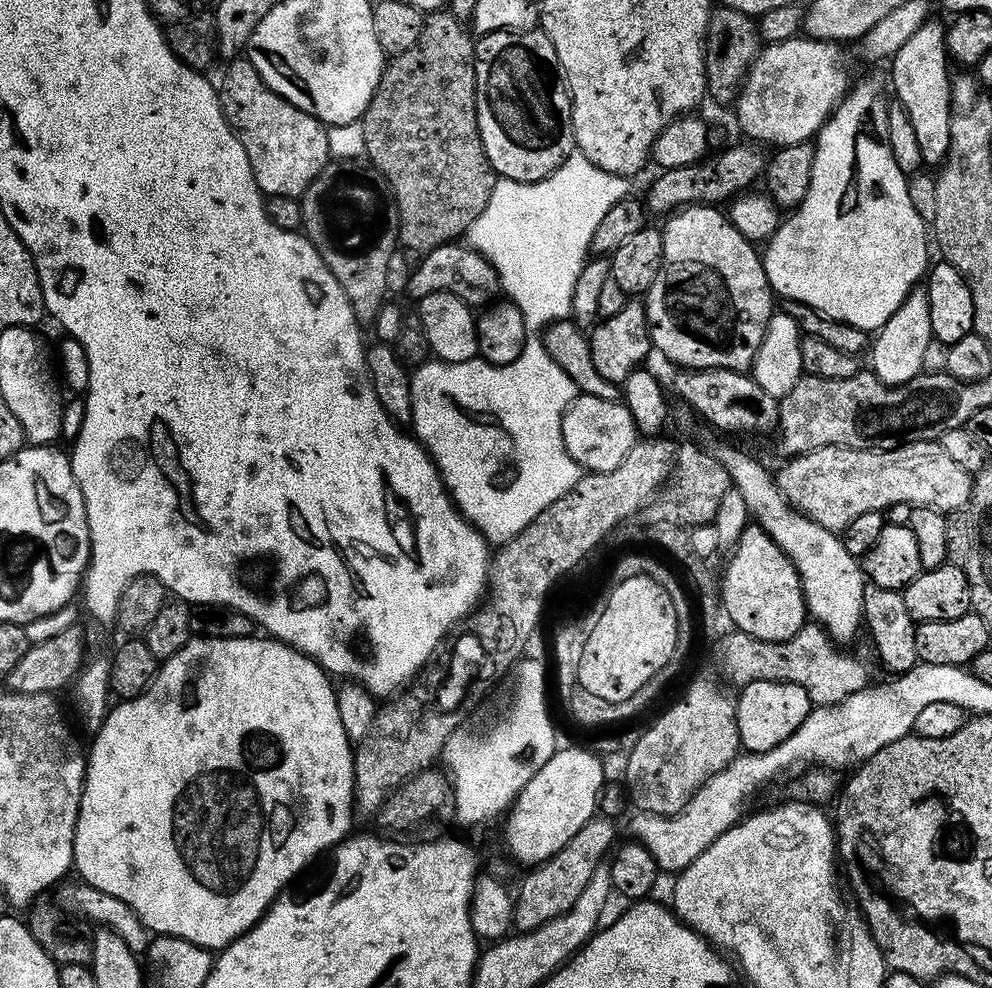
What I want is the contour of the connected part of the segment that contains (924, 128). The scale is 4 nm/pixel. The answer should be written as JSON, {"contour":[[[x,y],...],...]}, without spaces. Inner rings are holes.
{"contour":[[[929,18],[925,23],[911,34],[910,38],[903,42],[901,48],[891,56],[892,65],[892,88],[896,91],[895,99],[910,114],[910,123],[914,126],[914,135],[918,138],[918,146],[922,150],[922,158],[925,165],[943,165],[948,147],[950,146],[950,122],[954,115],[952,108],[952,84],[948,81],[948,42],[946,39],[946,28],[939,24],[935,18]]]}

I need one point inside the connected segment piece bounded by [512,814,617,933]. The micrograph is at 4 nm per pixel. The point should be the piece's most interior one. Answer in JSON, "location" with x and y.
{"location":[549,889]}

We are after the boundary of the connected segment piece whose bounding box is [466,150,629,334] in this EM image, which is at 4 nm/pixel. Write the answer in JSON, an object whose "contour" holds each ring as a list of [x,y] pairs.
{"contour":[[[573,150],[544,180],[523,184],[517,180],[497,179],[486,210],[482,210],[468,227],[466,240],[492,263],[500,275],[500,287],[507,299],[524,309],[529,333],[539,333],[553,320],[571,317],[574,286],[582,266],[589,259],[594,230],[598,230],[598,222],[606,218],[606,210],[629,195],[628,184],[625,177],[594,166],[594,162],[579,150]]]}

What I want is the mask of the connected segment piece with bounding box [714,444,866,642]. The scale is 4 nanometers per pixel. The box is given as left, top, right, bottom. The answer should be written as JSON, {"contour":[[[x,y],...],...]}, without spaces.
{"contour":[[[728,444],[714,448],[714,455],[722,466],[726,466],[731,487],[742,492],[749,517],[759,528],[766,530],[766,534],[770,534],[772,541],[787,554],[790,562],[794,562],[802,582],[808,616],[820,623],[833,640],[845,642],[854,639],[856,631],[859,628],[861,631],[864,619],[862,594],[866,577],[861,561],[846,550],[837,533],[818,526],[818,522],[791,508],[788,499],[780,492],[773,473],[768,473],[754,457]]]}

